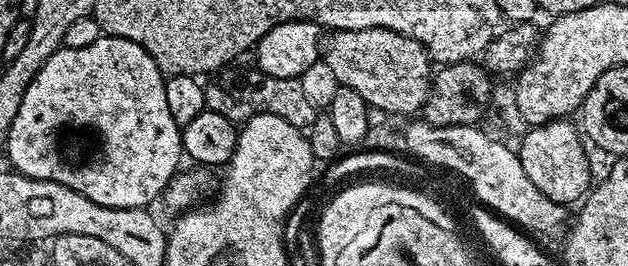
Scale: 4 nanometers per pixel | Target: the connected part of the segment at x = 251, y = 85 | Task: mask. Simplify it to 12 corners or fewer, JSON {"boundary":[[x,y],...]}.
{"boundary":[[239,72],[204,84],[205,109],[233,122],[258,114],[311,128],[318,108],[299,79]]}

